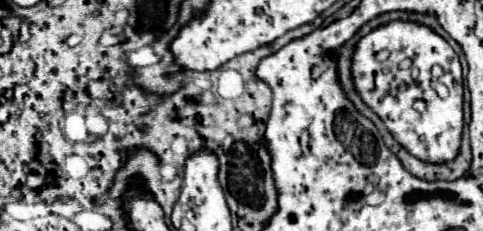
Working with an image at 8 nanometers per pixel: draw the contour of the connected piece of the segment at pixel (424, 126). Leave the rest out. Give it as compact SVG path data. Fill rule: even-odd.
M391 20L355 44L351 78L361 100L383 120L385 128L409 154L423 162L445 162L457 156L463 132L463 76L459 58L443 36L417 22ZM381 50L387 50L385 58ZM435 64L445 70L441 82L449 88L447 98L439 98L431 88L431 68ZM415 100L425 102L425 112L413 108Z

